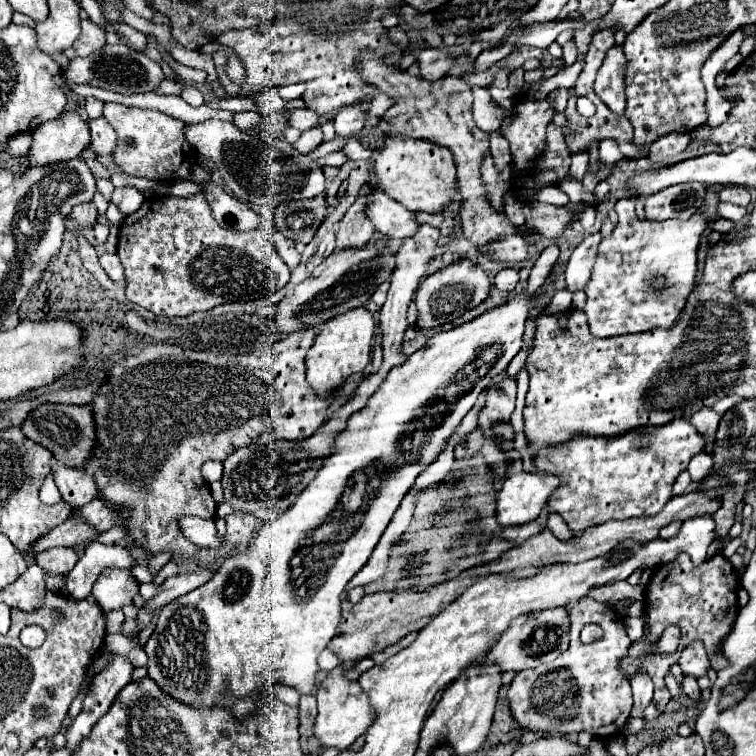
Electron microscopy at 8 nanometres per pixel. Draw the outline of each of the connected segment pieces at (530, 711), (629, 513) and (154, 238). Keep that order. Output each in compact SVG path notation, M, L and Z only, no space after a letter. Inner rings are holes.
M582 598L582 602L570 608L570 648L550 666L522 670L514 676L508 688L514 720L526 730L542 730L544 734L576 738L580 732L590 732L600 740L610 740L622 732L632 710L628 674L620 670L620 662L628 654L630 644L632 640L626 634L624 620L614 606ZM586 624L598 624L604 636L590 644L582 644L580 630Z
M674 418L664 426L644 426L636 428L628 434L622 434L618 438L574 438L562 446L544 448L536 456L536 468L542 472L550 472L562 480L560 488L552 494L548 500L548 506L552 506L564 522L574 530L576 534L582 534L582 530L590 526L598 526L608 520L628 520L636 516L654 516L658 514L664 504L670 500L672 484L678 478L680 472L688 468L688 462L694 454L704 452L706 440L698 430L684 418Z
M202 194L188 198L158 196L158 200L156 196L150 196L150 200L144 200L140 210L126 216L120 226L118 256L126 270L126 298L156 316L188 316L228 302L266 298L268 294L284 288L290 280L288 266L264 232L236 232L218 226Z

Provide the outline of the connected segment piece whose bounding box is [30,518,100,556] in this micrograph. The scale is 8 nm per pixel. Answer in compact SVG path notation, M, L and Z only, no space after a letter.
M68 518L64 524L56 526L50 534L42 536L34 546L30 556L36 556L42 550L48 550L50 546L66 546L66 548L76 548L76 546L88 546L90 542L100 536L100 530L94 530L94 526L84 524L80 518Z

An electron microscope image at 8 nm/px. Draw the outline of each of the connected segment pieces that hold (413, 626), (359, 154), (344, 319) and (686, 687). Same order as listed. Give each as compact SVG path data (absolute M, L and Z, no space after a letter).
M458 578L432 586L430 590L424 592L376 592L376 594L366 594L358 604L344 600L338 632L330 640L328 648L342 662L352 658L364 658L376 650L396 644L410 632L420 632L436 614L440 614L450 602L454 602L456 596L458 596Z
M350 137L347 140L341 151L346 154L349 160L366 160L370 159L374 154L373 149L364 148L354 137Z
M360 306L358 310L350 310L326 322L326 326L316 336L308 356L306 356L306 370L308 370L308 384L322 400L334 400L334 394L342 388L342 384L356 372L362 372L372 354L372 338L374 338L374 318L372 314Z
M684 676L684 682L682 682L682 690L692 698L692 700L698 700L700 698L700 688L696 684L696 678L690 678L690 676Z

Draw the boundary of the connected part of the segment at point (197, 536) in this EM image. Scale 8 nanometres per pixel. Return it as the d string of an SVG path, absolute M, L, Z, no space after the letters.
M182 516L178 520L178 526L180 526L184 538L188 538L190 542L196 542L196 546L200 546L200 548L210 548L210 546L222 544L222 538L216 536L214 520L202 520L196 516Z

